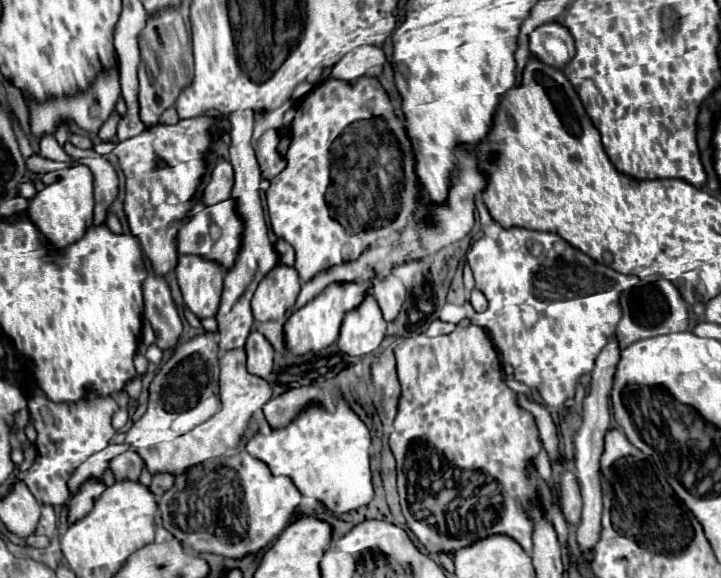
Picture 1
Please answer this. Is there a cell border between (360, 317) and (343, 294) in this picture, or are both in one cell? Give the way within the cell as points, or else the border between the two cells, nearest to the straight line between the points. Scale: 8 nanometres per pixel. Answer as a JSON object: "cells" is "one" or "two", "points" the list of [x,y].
{"cells":"two","points":[[337,342],[345,316],[350,311],[356,309],[356,307],[361,306],[372,292]]}

